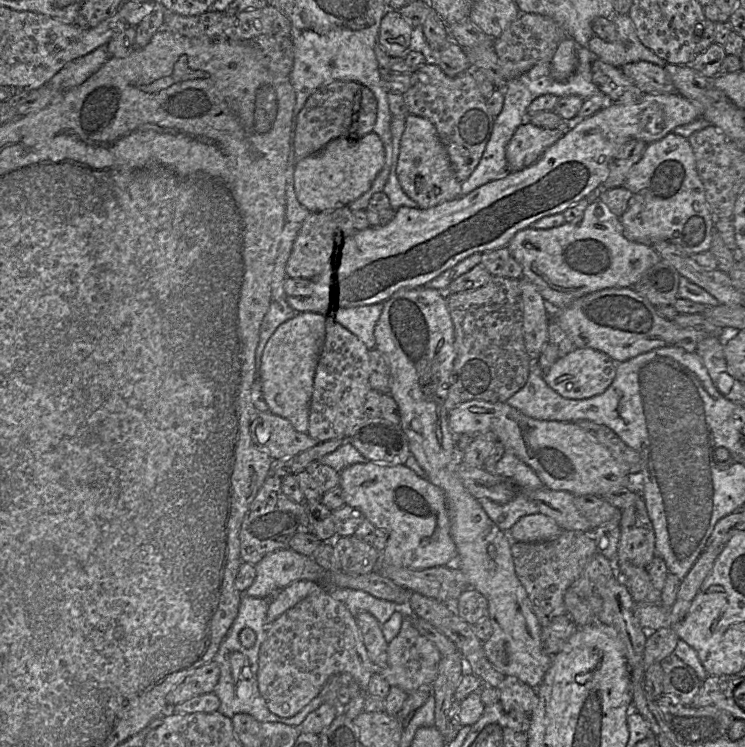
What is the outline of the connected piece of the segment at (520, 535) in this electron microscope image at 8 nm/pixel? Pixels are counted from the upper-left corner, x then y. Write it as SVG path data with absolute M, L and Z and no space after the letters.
M537 512L520 518L510 536L518 542L542 542L557 538L562 531L552 518Z

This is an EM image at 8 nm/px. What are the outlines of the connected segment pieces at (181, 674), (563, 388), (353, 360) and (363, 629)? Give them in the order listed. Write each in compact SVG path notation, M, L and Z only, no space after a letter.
M208 663L199 668L182 668L169 675L164 683L166 703L178 702L210 692L217 682L220 669Z
M592 348L574 349L559 357L548 370L544 370L543 379L552 390L566 399L588 399L602 394L610 386L618 363Z
M320 309L313 310L314 327L323 327L322 350L312 380L309 400L308 427L305 432L312 440L345 439L357 423L365 418L364 402L369 390L372 372L369 349L356 336L325 316Z
M360 612L354 615L354 618L369 658L375 664L375 674L379 674L386 667L388 645L382 634L381 624L371 614L366 612Z

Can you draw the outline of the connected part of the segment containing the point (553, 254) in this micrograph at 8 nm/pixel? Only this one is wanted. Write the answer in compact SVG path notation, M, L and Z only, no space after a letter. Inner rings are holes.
M594 201L587 205L578 220L544 230L525 228L518 231L506 246L512 257L522 266L522 277L531 281L545 300L549 322L552 322L554 311L569 305L581 296L605 288L632 288L645 271L658 264L661 257L653 248L624 237L618 218L605 204ZM597 207L604 211L601 218L597 216Z

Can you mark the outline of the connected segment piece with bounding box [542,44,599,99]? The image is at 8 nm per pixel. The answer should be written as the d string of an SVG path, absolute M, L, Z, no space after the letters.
M581 44L576 50L575 64L571 71L560 72L560 82L550 90L542 90L546 94L558 96L578 95L583 99L599 95L597 86L592 82L592 65L599 63L594 54Z

